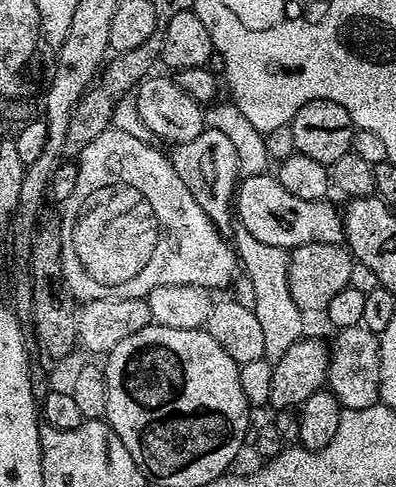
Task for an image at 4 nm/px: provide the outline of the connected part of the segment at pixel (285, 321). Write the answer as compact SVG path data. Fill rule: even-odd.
M236 224L233 229L233 248L238 256L239 264L251 280L251 293L255 296L253 308L257 320L261 323L261 332L265 335L266 360L274 363L293 347L295 341L302 339L302 313L297 307L293 295L289 291L289 275L287 274L288 250L272 247L270 243L261 243L243 224Z

